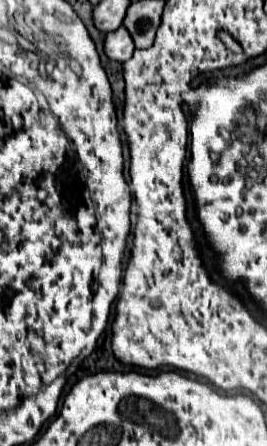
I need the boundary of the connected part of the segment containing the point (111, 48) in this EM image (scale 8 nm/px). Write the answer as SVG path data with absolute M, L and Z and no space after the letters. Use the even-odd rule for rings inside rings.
M120 26L118 30L106 34L104 50L106 50L106 56L108 56L108 58L126 62L126 60L132 56L134 48L136 48L136 46L134 46L134 42L132 42L132 36L128 34L128 30L126 30L124 26Z

